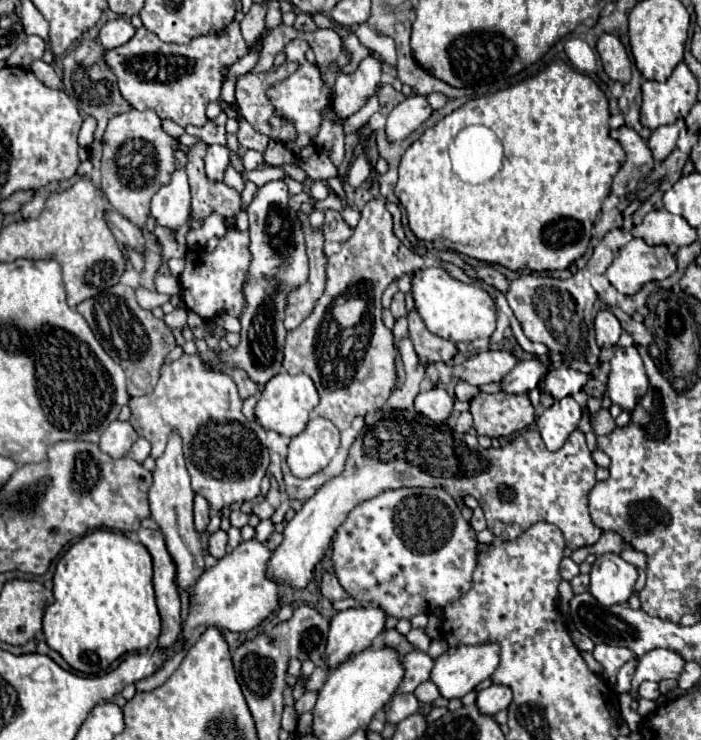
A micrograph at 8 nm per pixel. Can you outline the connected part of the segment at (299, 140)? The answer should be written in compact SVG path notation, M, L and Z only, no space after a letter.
M296 38L290 44L284 46L286 60L296 62L298 68L292 76L288 76L286 80L270 86L268 92L266 92L268 100L274 106L276 116L292 122L294 128L296 128L296 140L288 140L288 144L286 144L286 148L294 154L298 154L304 146L314 144L314 140L318 136L318 130L320 130L320 124L322 124L322 112L332 104L332 100L330 100L332 88L326 86L326 82L320 78L318 64L312 64L312 62L306 60L306 50L308 50L308 42L302 40L302 38Z

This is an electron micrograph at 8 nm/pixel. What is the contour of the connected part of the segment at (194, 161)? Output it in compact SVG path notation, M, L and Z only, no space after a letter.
M200 142L188 148L188 184L192 194L192 220L206 220L210 214L220 214L224 218L236 216L240 212L240 194L228 188L224 182L210 182L204 172L204 154L208 144Z

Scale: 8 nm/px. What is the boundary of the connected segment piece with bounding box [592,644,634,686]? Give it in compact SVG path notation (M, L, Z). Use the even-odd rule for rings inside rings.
M598 644L592 654L604 666L602 676L610 686L616 684L616 674L620 670L620 666L624 666L630 658L634 658L634 654L628 648L610 646L610 644Z

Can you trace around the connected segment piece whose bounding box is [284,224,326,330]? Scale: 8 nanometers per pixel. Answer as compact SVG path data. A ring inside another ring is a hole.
M308 224L302 226L306 234L306 248L308 248L308 258L310 258L310 276L308 282L296 288L288 296L288 308L286 308L286 330L296 328L304 318L310 316L312 308L316 306L316 300L324 292L324 282L326 282L326 256L322 252L324 244L324 234L322 230L314 232Z

